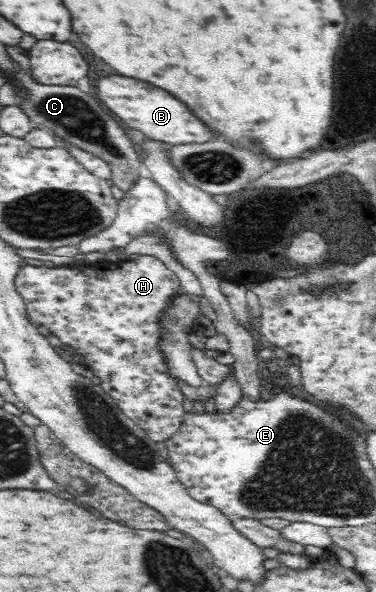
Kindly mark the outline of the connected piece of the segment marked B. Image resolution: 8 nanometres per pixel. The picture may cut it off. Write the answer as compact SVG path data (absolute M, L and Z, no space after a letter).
M105 77L99 79L99 97L101 103L109 108L111 113L121 117L127 125L141 129L146 139L157 140L171 145L185 145L185 143L207 143L217 138L217 133L209 133L193 113L189 113L189 107L183 101L177 101L171 93L165 93L165 89L157 89L155 85L129 79L129 77Z

